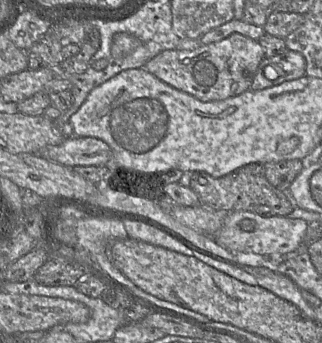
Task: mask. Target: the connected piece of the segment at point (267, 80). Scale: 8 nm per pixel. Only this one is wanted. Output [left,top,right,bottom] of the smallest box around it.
[250,50,306,90]

